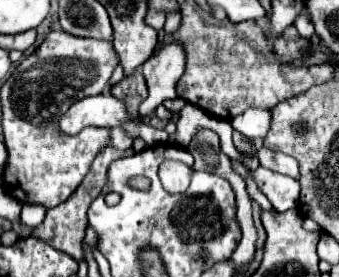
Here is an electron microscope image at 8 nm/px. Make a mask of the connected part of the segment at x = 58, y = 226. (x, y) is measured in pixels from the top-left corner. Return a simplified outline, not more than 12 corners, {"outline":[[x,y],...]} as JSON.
{"outline":[[102,149],[82,185],[46,211],[32,231],[84,261],[86,213],[106,185],[108,165],[134,155]]}

